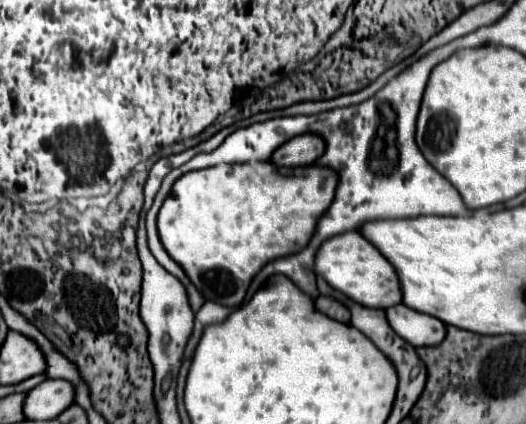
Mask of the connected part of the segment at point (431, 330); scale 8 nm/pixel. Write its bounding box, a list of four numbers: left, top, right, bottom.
[386,303,446,347]

